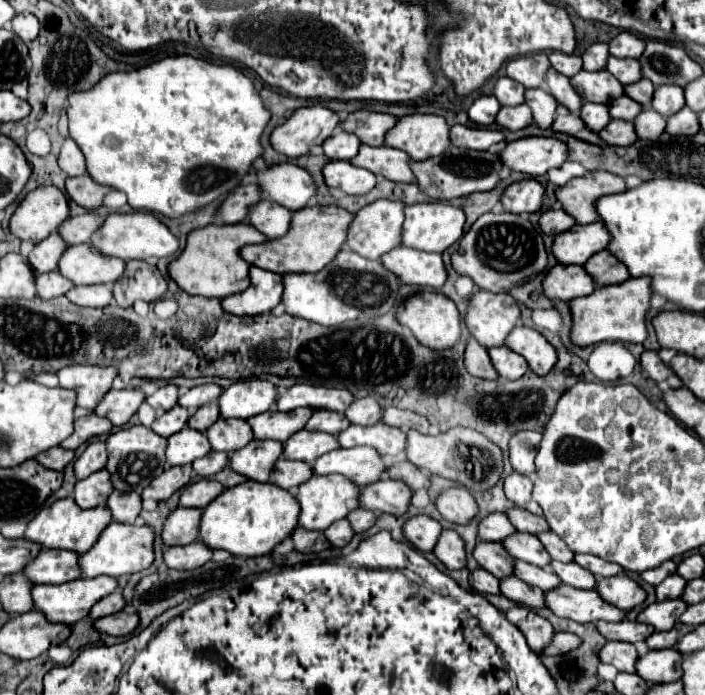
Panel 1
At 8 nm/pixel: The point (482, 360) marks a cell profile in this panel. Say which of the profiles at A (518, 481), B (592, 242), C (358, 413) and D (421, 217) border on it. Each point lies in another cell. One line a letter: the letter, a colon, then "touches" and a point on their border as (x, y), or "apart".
A: apart
B: apart
C: apart
D: apart

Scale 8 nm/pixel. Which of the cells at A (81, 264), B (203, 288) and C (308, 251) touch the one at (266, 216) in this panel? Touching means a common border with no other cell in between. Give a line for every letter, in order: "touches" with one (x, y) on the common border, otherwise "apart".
A: apart
B: touches (256, 229)
C: touches (285, 232)

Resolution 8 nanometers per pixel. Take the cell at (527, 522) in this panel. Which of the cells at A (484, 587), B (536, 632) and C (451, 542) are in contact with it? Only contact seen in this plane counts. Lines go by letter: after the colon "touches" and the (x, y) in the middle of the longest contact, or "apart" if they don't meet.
A: apart
B: apart
C: apart

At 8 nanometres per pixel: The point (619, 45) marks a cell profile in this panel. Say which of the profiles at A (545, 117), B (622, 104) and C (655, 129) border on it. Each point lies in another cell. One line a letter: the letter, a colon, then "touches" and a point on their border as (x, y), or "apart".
A: apart
B: apart
C: apart

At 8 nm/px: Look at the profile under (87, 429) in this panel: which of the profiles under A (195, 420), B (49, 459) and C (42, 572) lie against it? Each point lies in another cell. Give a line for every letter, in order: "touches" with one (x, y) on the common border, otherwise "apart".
A: apart
B: touches (66, 448)
C: apart

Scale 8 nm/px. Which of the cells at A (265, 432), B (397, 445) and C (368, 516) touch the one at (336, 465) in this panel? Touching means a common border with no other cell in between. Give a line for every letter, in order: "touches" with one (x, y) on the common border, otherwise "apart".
A: apart
B: touches (368, 446)
C: apart

